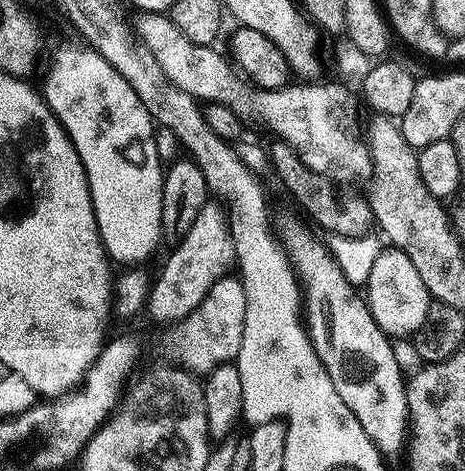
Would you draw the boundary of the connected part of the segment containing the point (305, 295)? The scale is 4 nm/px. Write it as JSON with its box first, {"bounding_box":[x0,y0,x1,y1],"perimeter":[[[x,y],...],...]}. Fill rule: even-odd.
{"bounding_box":[277,216,407,454],"perimeter":[[[291,216],[285,217],[280,224],[279,222],[277,224],[277,239],[286,252],[287,261],[290,262],[301,285],[301,312],[305,317],[307,337],[311,340],[317,358],[329,374],[334,389],[337,390],[337,394],[341,394],[341,402],[345,402],[345,406],[353,410],[353,418],[361,422],[361,430],[369,434],[369,438],[384,454],[390,453],[390,449],[395,450],[398,447],[400,449],[407,436],[406,385],[397,359],[394,358],[394,352],[389,346],[389,337],[374,320],[366,299],[362,295],[355,296],[356,289],[331,257],[330,247],[324,241],[322,244],[310,232],[312,229],[304,224]]]}

